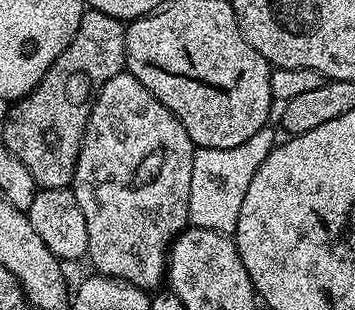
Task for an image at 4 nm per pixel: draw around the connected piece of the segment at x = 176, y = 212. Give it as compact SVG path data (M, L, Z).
M132 74L113 76L99 89L83 133L83 147L79 149L73 179L77 204L81 204L89 228L86 257L91 258L98 273L148 292L164 285L167 251L173 239L189 225L189 180L193 180L196 149L177 116Z

